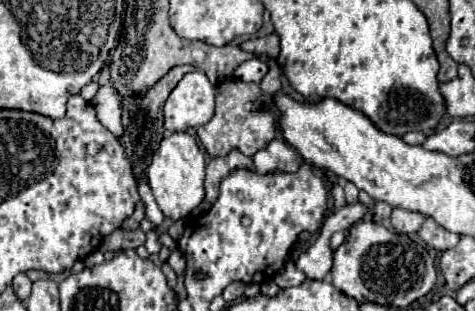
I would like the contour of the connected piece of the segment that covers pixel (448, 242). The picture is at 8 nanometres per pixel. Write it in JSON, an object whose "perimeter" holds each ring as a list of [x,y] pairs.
{"perimeter":[[[427,218],[425,224],[421,226],[421,230],[419,230],[417,234],[419,234],[419,238],[421,238],[427,246],[431,246],[431,248],[435,248],[435,250],[441,250],[441,252],[443,252],[443,250],[449,250],[449,248],[453,248],[453,246],[457,246],[457,242],[459,242],[459,236],[457,236],[457,234],[445,230],[445,228],[439,226],[433,218]]]}

